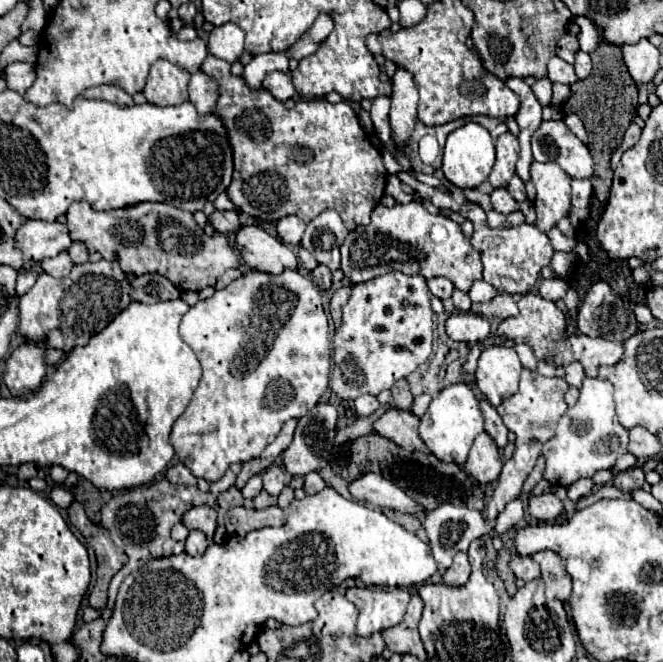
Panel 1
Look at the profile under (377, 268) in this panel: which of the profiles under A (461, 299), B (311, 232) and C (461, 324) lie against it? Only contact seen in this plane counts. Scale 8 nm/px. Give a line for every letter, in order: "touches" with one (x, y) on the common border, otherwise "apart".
A: touches (461, 289)
B: touches (340, 248)
C: apart

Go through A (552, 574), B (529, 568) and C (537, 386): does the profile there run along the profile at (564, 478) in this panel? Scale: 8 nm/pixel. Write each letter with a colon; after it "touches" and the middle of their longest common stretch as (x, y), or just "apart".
A: apart
B: apart
C: touches (554, 430)

